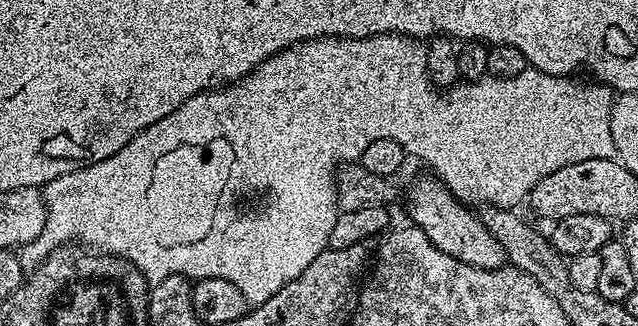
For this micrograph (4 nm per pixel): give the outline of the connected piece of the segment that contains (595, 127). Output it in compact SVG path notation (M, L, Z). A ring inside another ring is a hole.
M370 35L364 39L328 37L300 41L269 57L239 82L228 83L226 87L203 91L199 95L189 97L189 101L173 109L169 117L161 117L161 121L137 133L137 137L133 137L133 141L129 141L125 149L117 149L113 157L105 157L105 161L97 161L73 173L65 173L65 177L57 177L44 183L41 190L47 206L45 229L41 229L41 233L33 242L18 248L19 261L25 269L34 269L56 254L57 249L66 248L68 245L82 245L96 253L119 255L128 259L145 276L148 284L159 283L170 275L186 275L192 281L224 279L233 281L233 285L237 285L241 293L245 293L248 304L258 305L269 301L269 297L289 285L289 281L301 277L301 273L305 273L305 269L309 269L309 265L317 261L321 252L328 250L329 233L333 233L333 225L341 213L339 198L335 192L337 168L344 161L362 160L365 149L381 137L413 137L421 141L427 135L451 135L451 139L459 139L459 183L464 196L471 200L487 195L486 202L490 206L508 209L518 208L518 203L522 199L524 202L530 196L531 190L535 188L537 181L541 181L541 177L549 177L549 173L557 173L557 169L565 169L565 165L573 165L577 161L616 158L611 128L611 88L598 81L574 83L575 81L565 75L546 75L544 71L528 69L512 79L487 75L482 79L459 81L446 88L447 95L442 95L444 92L437 89L427 73L426 46L418 39L411 39L407 35Z

